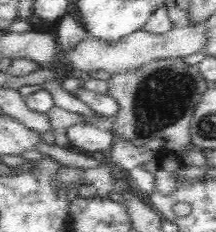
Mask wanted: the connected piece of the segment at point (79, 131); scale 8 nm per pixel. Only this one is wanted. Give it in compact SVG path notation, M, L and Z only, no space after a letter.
M93 121L69 126L67 137L72 146L78 146L81 150L87 150L90 153L102 152L108 155L115 143L112 133Z

